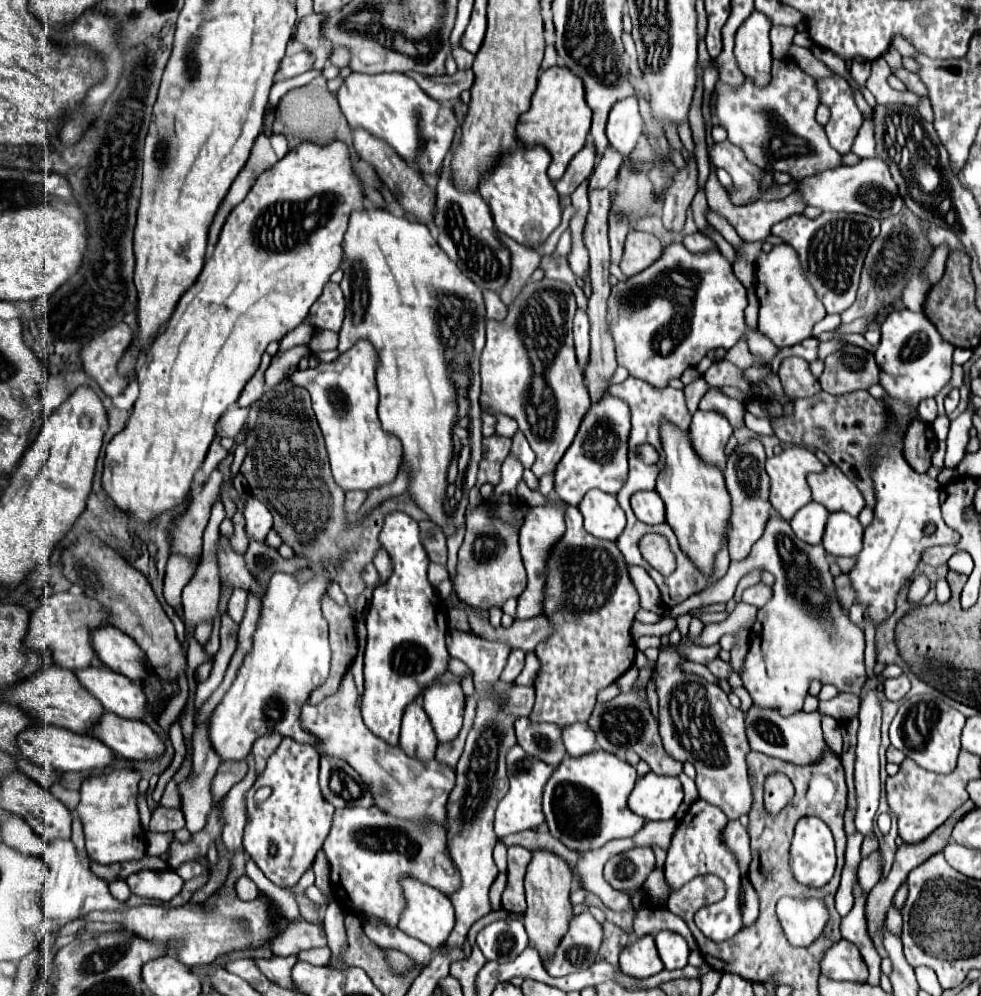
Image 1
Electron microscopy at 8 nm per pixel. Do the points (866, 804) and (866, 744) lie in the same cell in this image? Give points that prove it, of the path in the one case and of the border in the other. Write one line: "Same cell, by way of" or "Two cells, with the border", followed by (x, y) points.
Same cell, by way of (870, 795)

